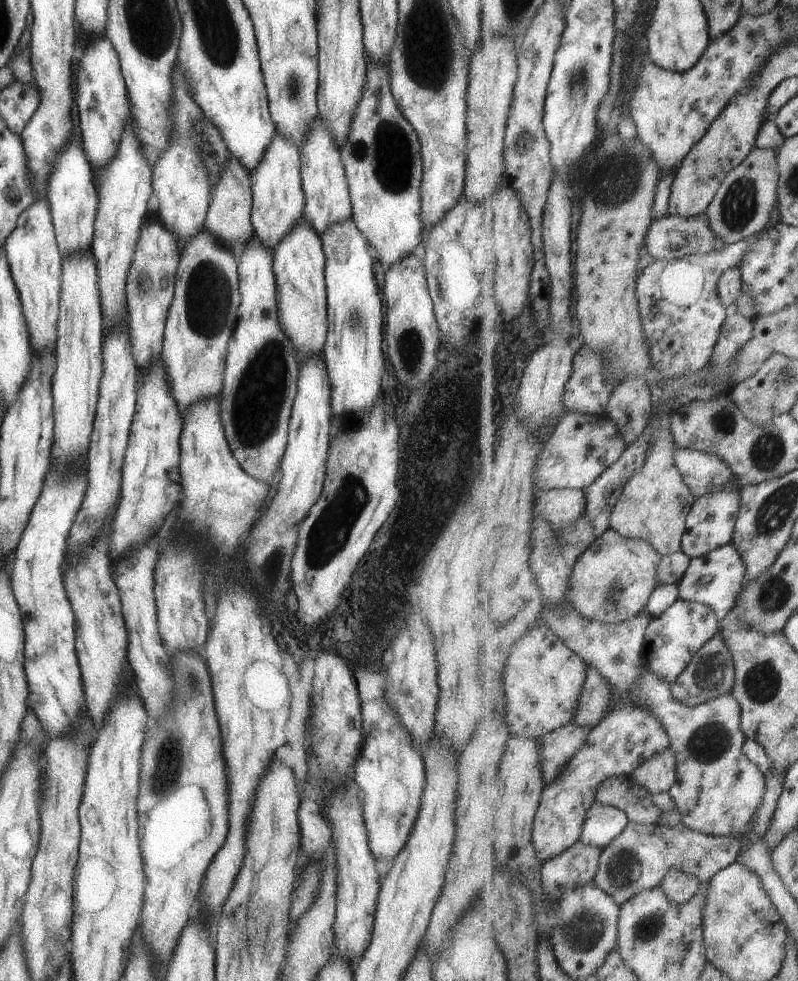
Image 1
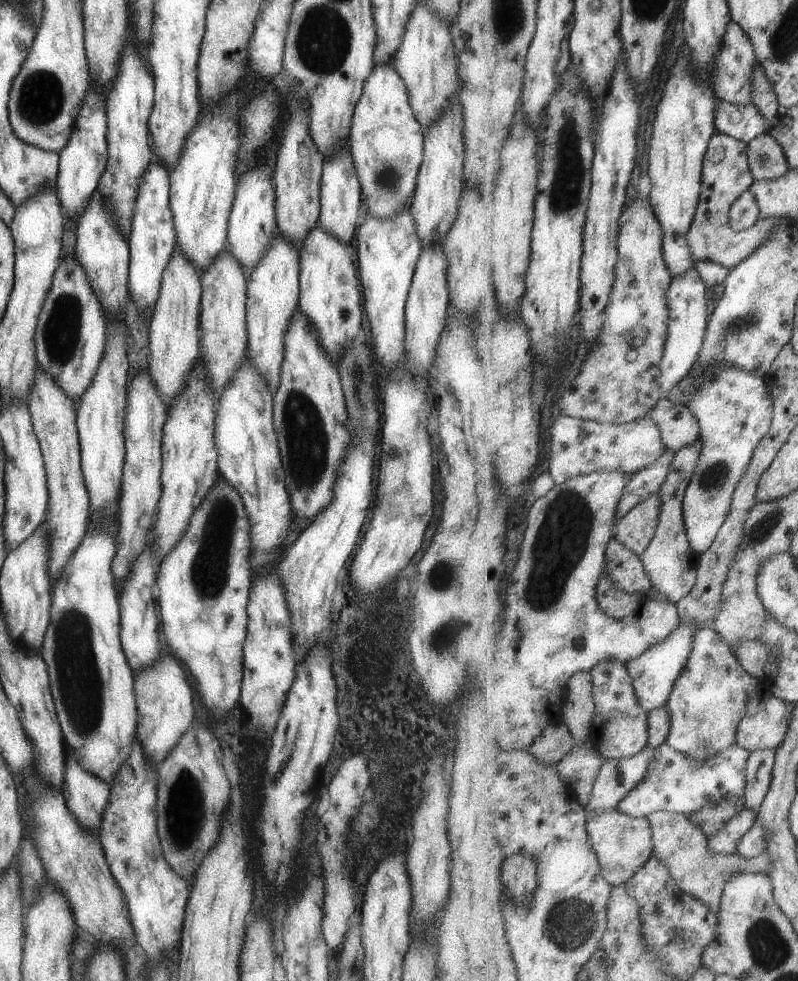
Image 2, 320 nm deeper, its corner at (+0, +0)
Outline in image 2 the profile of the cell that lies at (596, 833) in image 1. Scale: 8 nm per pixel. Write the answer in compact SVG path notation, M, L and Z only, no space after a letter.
M668 742L662 744L656 750L656 755L647 767L646 779L639 783L629 794L620 802L618 809L630 817L648 817L657 811L671 811L672 813L685 813L691 815L698 813L706 805L712 806L712 803L721 803L722 801L732 801L737 807L745 808L745 787L746 768L750 751L743 748L738 742L733 743L732 747L726 748L720 755L711 757L707 760L695 760L688 757L684 752L676 751Z

